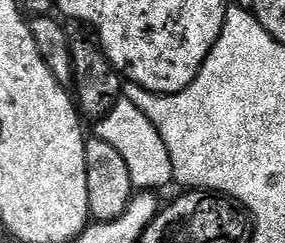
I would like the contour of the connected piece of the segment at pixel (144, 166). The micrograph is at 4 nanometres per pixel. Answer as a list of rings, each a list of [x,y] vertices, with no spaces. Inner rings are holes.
[[[119,98],[113,104],[108,114],[95,125],[96,139],[107,142],[113,146],[127,166],[134,189],[140,191],[160,190],[159,188],[171,184],[173,169],[170,166],[170,156],[167,154],[166,144],[162,136],[155,130],[145,114],[131,101]]]

